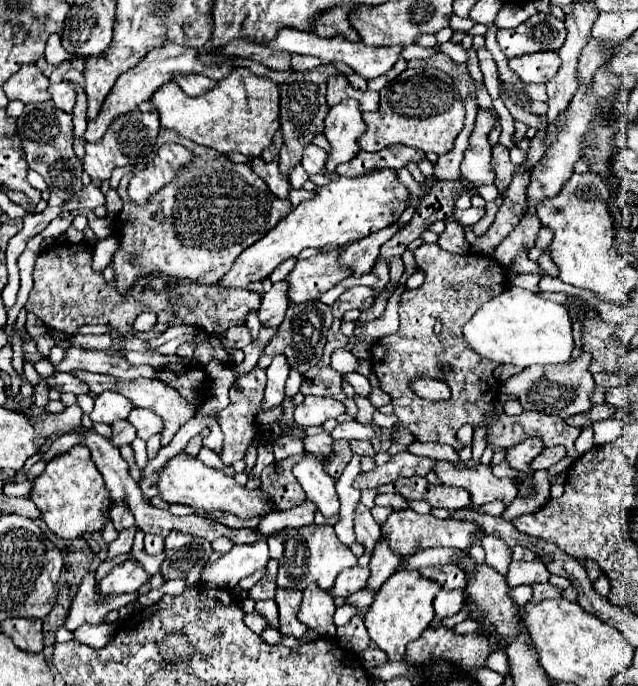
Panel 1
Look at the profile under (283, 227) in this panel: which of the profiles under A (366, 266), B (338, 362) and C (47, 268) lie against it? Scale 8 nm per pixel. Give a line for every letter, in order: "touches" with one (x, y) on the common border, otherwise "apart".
A: touches (369, 234)
B: apart
C: touches (233, 287)

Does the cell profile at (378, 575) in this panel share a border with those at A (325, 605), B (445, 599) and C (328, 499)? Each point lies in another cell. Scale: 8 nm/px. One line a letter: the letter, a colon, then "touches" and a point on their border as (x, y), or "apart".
A: apart
B: apart
C: apart

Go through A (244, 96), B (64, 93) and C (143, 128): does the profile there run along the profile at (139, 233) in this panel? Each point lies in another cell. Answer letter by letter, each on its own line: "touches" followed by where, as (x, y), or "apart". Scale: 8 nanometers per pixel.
A: touches (192, 140)
B: apart
C: touches (156, 138)

